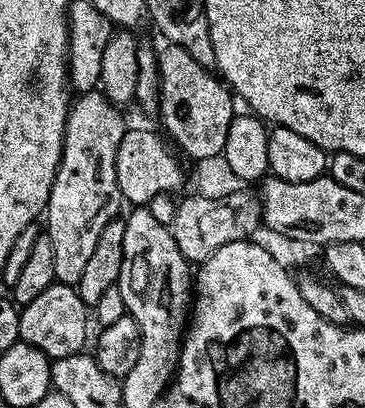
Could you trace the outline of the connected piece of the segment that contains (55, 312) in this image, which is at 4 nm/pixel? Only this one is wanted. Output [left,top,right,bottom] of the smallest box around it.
[19,282,89,360]

